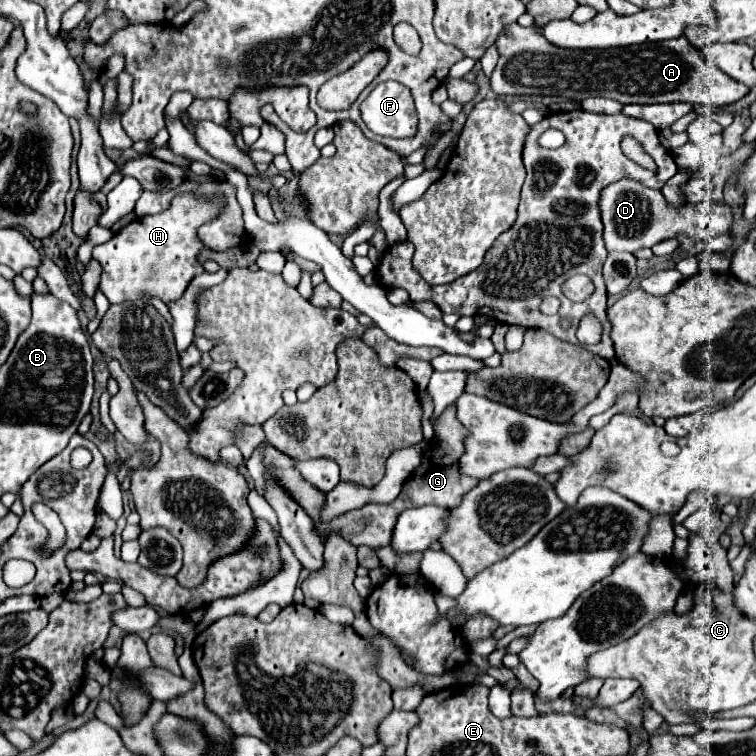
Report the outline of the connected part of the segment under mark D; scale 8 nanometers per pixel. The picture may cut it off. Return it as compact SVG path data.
M618 181L616 185L608 185L602 193L600 201L602 223L604 223L604 241L608 251L628 251L636 253L638 249L650 249L660 241L686 235L690 239L712 241L718 235L726 235L732 227L732 207L724 201L706 201L698 205L682 205L670 207L660 191L648 189L638 181Z

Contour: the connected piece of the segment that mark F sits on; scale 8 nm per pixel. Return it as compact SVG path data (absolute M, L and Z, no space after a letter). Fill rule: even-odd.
M396 81L378 83L362 101L360 115L372 133L398 139L416 135L418 121L412 95Z

